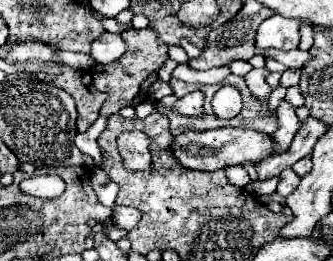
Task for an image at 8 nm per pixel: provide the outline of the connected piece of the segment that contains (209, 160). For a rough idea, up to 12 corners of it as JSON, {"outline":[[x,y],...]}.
{"outline":[[222,127],[186,131],[170,151],[184,169],[216,171],[272,155],[272,137]]}

